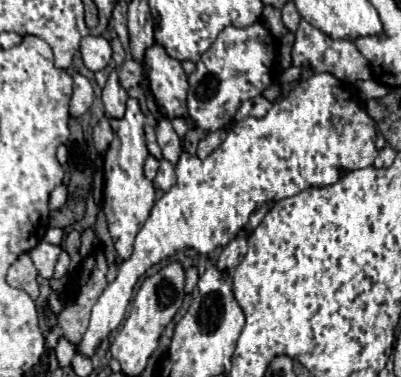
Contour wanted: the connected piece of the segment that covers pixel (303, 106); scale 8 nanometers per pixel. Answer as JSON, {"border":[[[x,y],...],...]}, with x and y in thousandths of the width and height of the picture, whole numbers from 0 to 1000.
{"border":[[[808,191],[783,196],[768,212],[753,212],[738,223],[733,239],[723,239],[713,255],[693,260],[673,297],[658,313],[608,313],[599,318],[569,355],[569,366],[539,393],[519,419],[499,424],[494,414],[469,408],[454,393],[449,430],[439,440],[444,483],[384,541],[364,594],[344,615],[334,637],[334,674],[309,690],[309,700],[294,711],[294,732],[269,764],[254,775],[244,801],[229,817],[224,859],[214,886],[204,891],[200,912],[190,918],[195,934],[214,950],[229,950],[254,897],[264,897],[279,875],[299,865],[299,854],[314,838],[314,817],[329,790],[329,769],[349,732],[364,727],[384,700],[399,700],[404,690],[434,679],[439,668],[459,658],[484,658],[499,674],[524,674],[539,658],[564,653],[589,621],[608,605],[623,568],[638,562],[663,536],[693,536],[703,525],[733,520],[763,499],[793,493],[813,499],[838,488],[863,456],[898,451],[933,435],[933,419],[943,414],[938,398],[938,324],[918,308],[908,276],[888,265],[873,244],[873,233],[848,218],[838,202]]]}

